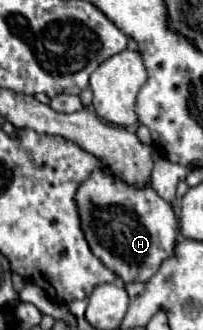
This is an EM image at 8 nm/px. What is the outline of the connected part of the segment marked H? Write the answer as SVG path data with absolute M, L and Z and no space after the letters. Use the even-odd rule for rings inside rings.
M102 166L78 186L74 194L82 232L94 256L112 270L124 284L148 282L160 264L174 256L178 242L178 218L172 206L150 186L124 182L110 168Z

